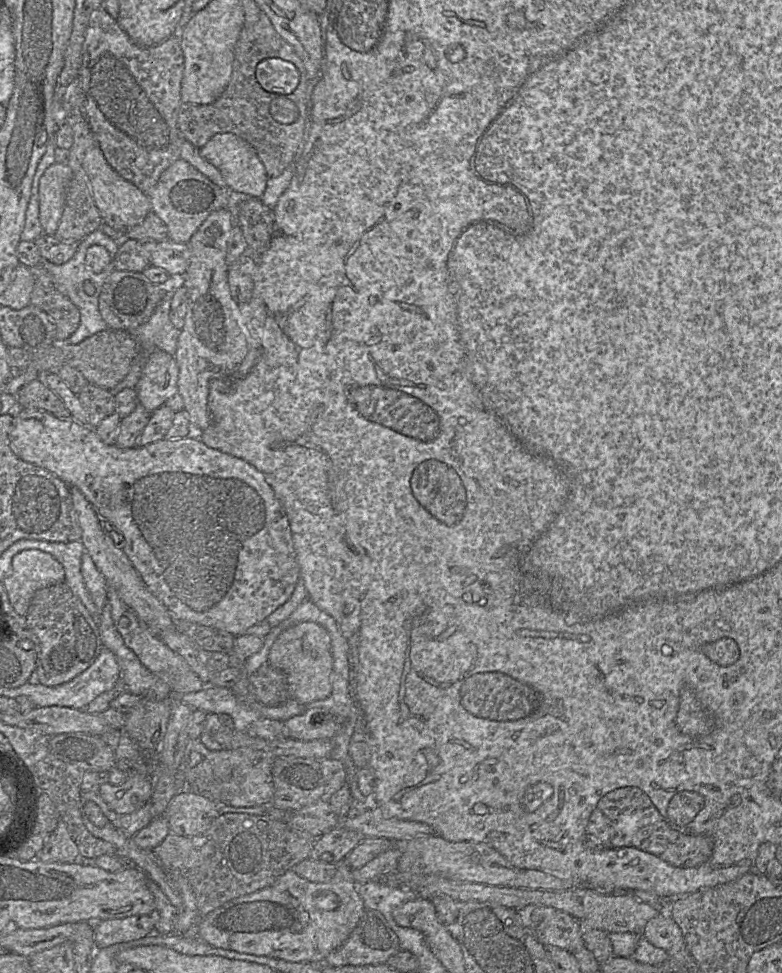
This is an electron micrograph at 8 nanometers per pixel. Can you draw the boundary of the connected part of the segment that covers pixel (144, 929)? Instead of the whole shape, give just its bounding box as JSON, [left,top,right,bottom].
[94,915,153,950]

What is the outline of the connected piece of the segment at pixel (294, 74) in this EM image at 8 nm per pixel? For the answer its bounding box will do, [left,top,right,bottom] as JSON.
[255,58,299,94]

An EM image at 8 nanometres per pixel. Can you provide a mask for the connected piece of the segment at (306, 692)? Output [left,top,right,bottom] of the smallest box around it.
[268,622,333,706]

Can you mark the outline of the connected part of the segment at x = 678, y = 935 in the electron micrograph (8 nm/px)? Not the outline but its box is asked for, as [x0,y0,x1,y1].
[642,913,686,956]

